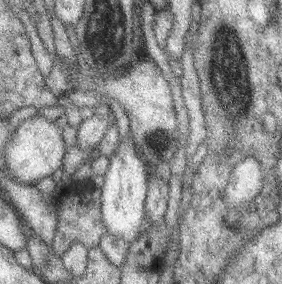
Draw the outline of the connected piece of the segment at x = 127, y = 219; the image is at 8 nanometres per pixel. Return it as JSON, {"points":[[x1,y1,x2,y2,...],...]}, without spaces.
{"points":[[128,132,120,137,118,148,108,158,108,168,104,172,102,186,99,188,100,218,106,234,121,237,127,244,138,237,138,228,144,216,143,204,147,193,148,167,143,163,135,149,133,136]]}

